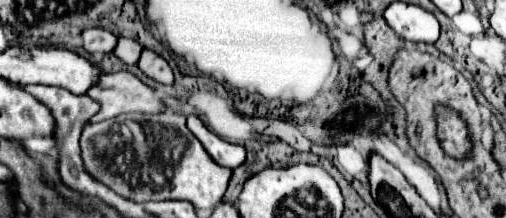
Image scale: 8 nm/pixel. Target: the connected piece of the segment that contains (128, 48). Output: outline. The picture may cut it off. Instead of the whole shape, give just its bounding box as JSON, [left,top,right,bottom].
[114,38,142,64]

